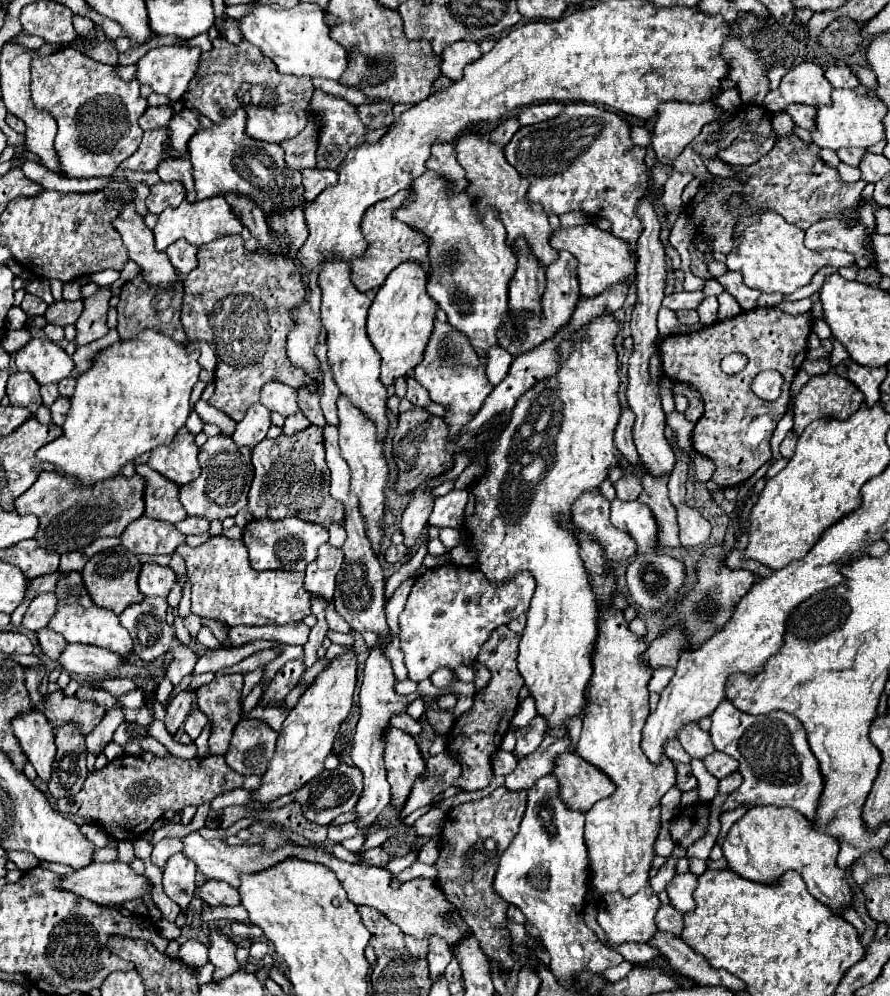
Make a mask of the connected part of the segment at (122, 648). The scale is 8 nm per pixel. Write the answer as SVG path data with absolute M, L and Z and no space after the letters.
M67 572L65 576L61 576L55 588L55 596L57 596L57 612L47 624L49 630L63 634L67 642L81 642L81 644L111 648L113 652L119 652L121 656L129 656L133 652L133 640L129 632L121 626L119 618L111 610L103 610L91 602L91 596L79 572Z

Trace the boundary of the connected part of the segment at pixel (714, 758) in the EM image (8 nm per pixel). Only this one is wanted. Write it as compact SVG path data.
M713 752L713 754L707 756L703 762L705 762L707 772L709 772L711 776L715 776L717 780L721 780L721 778L725 778L725 776L729 776L731 772L737 770L737 762L735 762L731 756L723 754L723 752Z

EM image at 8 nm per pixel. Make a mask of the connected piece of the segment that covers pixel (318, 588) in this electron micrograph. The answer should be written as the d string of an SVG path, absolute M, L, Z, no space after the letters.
M325 542L319 548L317 560L313 560L305 570L305 588L309 594L321 594L325 598L333 596L335 576L343 564L345 556L341 548Z

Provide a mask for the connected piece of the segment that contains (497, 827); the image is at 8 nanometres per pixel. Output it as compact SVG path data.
M499 786L493 794L465 802L453 808L447 814L447 822L441 832L441 852L437 860L439 870L439 886L449 902L457 908L463 916L469 930L479 940L483 952L491 958L501 962L503 968L511 970L515 960L509 956L511 948L511 934L507 928L507 908L509 904L495 892L493 878L497 872L499 858L511 844L515 832L519 830L519 822L523 818L527 806L527 792L525 790L507 790Z

